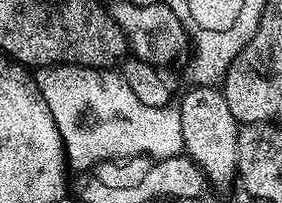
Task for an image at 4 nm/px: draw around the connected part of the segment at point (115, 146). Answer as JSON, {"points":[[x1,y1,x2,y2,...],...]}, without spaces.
{"points":[[52,65,49,68,39,68,36,80,40,92,43,89,66,89,66,93,62,93,60,139,71,170,89,171,101,161,121,161,118,153,128,153,132,159,142,157,138,149,130,145,130,129,134,129,134,141,138,141,138,133,142,133,142,125,146,125,150,117,158,117,158,113,150,113,152,107,144,107,140,99,132,95,132,87,128,87,128,83,117,72,90,69,80,65]]}

